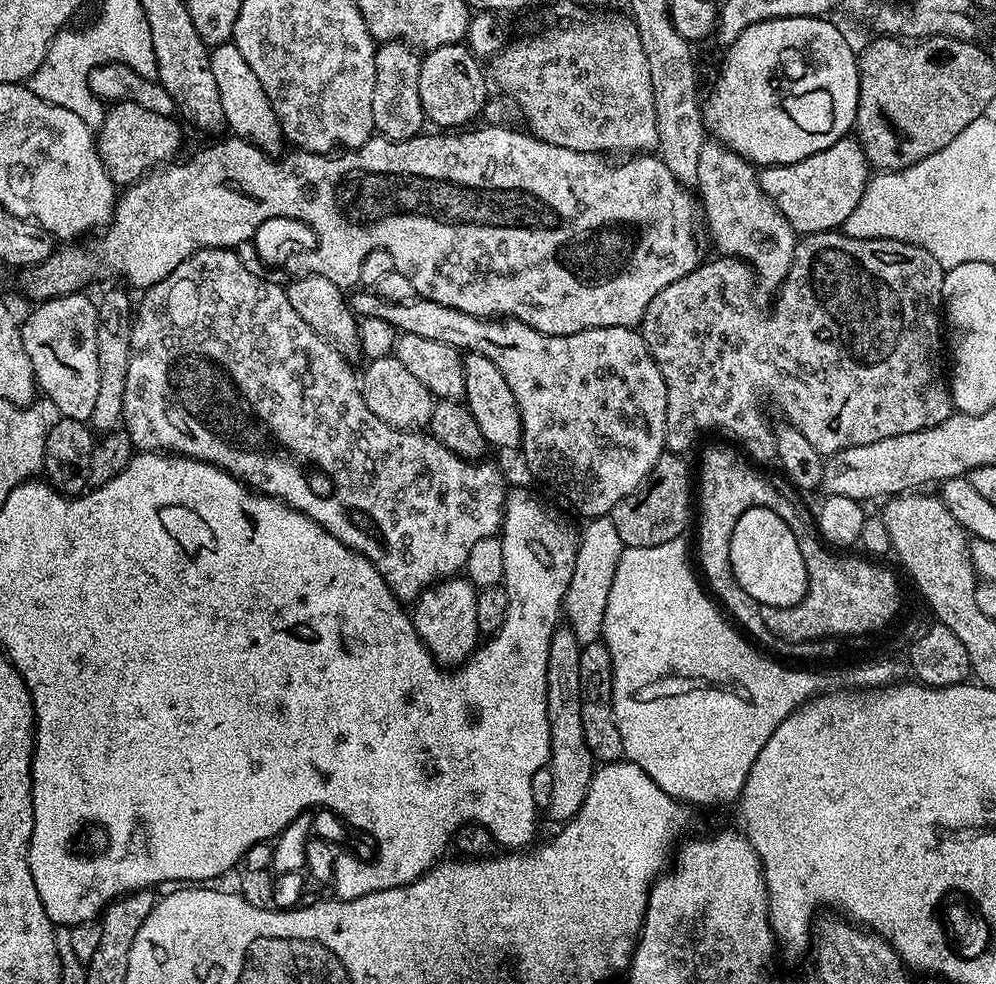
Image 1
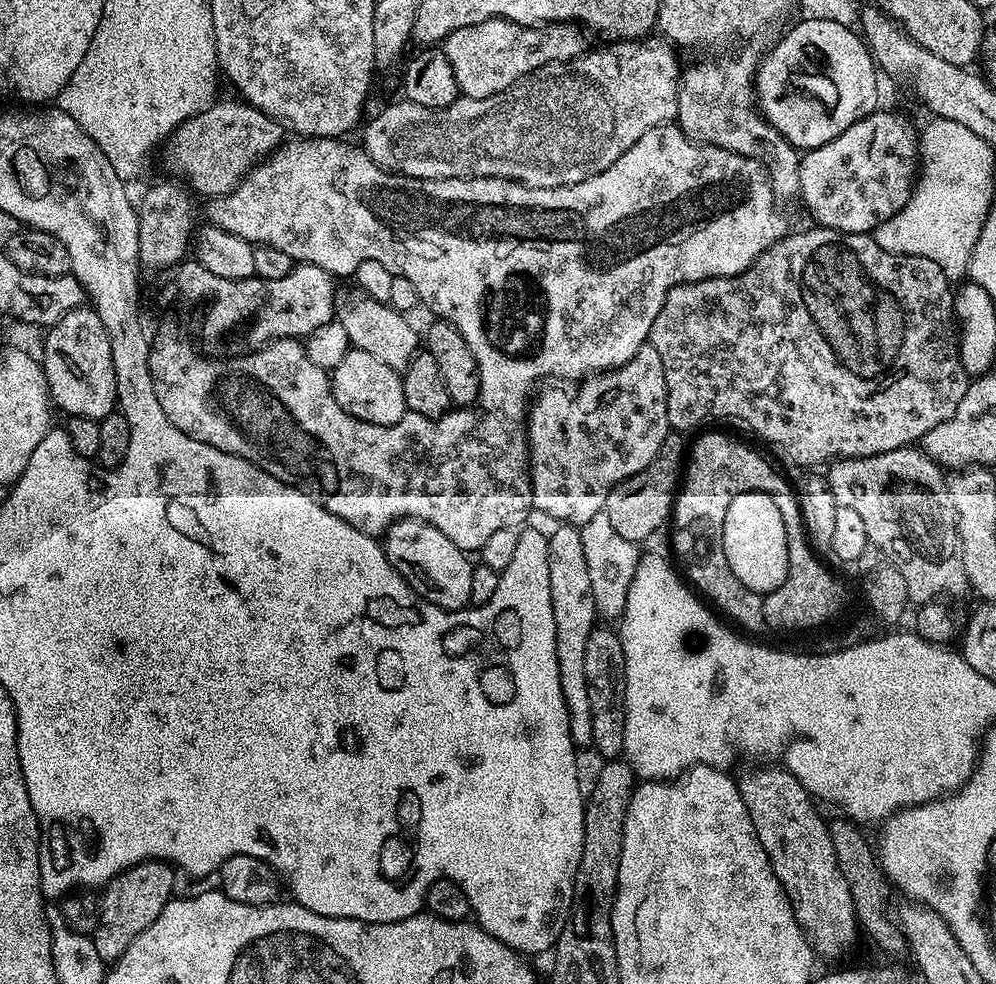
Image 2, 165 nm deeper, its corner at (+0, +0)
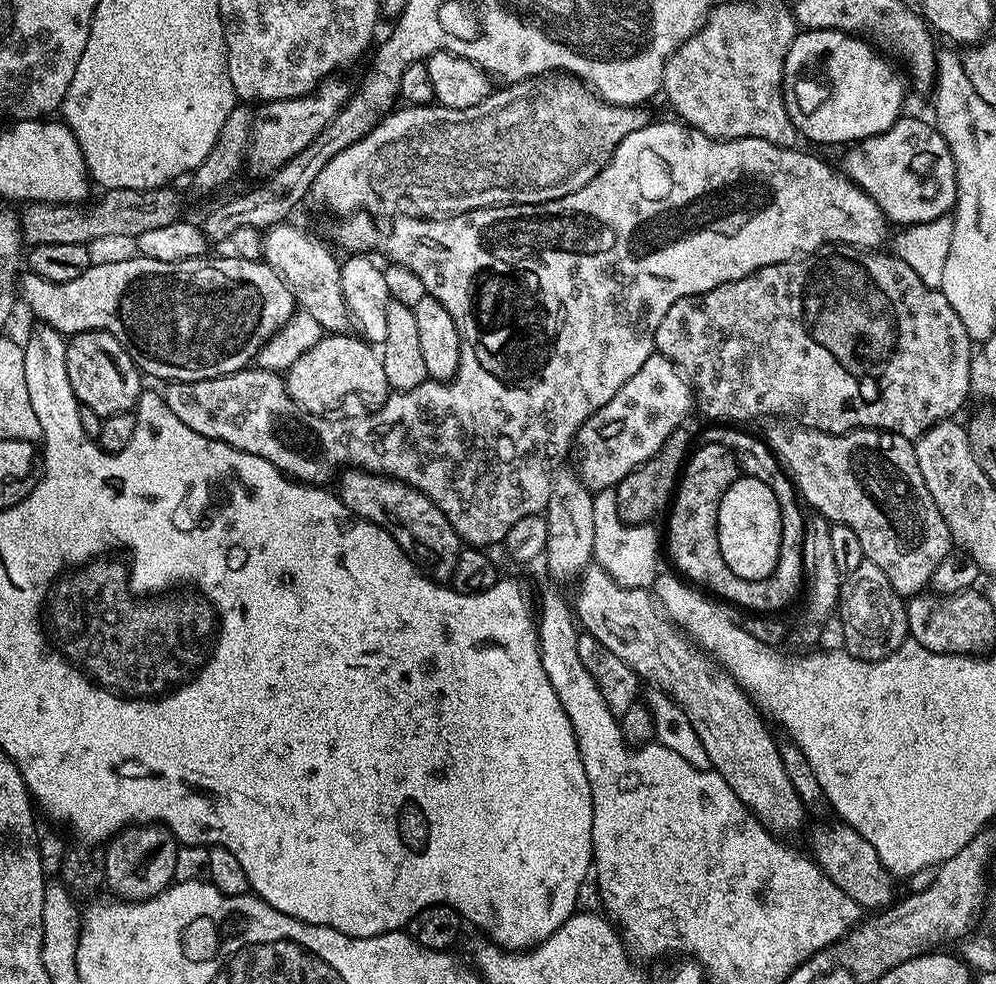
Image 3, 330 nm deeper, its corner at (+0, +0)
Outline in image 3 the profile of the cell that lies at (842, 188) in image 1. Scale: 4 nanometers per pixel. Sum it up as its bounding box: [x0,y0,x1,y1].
[842,114,956,225]

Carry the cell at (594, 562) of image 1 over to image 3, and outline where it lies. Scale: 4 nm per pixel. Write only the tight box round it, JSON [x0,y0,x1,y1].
[594,489,662,589]

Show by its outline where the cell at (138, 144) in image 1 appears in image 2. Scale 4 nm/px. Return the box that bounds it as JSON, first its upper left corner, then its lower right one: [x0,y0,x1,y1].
[162,99,286,198]

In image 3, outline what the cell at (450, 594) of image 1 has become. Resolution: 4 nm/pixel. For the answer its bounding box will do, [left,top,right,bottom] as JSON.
[334,467,462,582]

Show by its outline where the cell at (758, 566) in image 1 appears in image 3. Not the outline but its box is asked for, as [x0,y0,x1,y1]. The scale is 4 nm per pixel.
[717,474,782,579]

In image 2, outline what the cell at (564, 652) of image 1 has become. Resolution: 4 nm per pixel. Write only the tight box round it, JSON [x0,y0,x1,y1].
[548,524,598,746]

